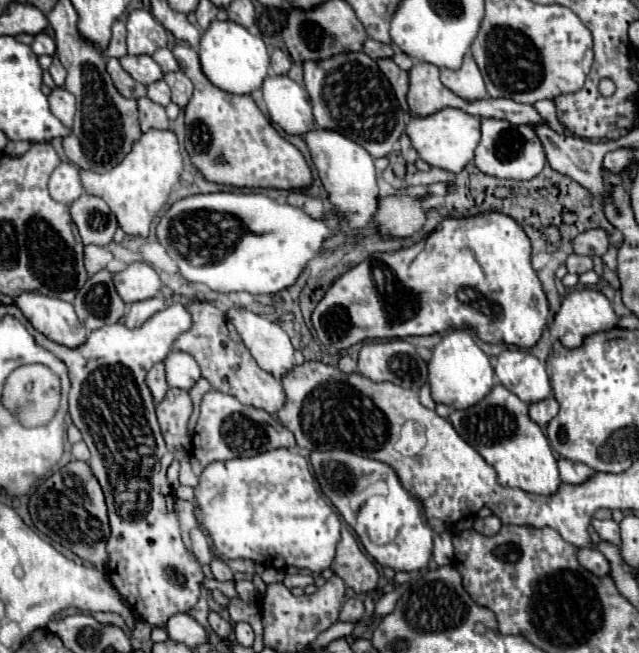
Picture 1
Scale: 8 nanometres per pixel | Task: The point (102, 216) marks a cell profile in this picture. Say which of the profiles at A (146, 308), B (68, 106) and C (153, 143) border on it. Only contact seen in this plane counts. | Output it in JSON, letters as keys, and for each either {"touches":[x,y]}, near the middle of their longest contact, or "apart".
{"A":"apart","B":"apart","C":{"touches":[106,204]}}

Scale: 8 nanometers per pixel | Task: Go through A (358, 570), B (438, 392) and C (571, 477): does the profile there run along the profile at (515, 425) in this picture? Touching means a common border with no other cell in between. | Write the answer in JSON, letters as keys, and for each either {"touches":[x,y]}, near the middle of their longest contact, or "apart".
{"A":"apart","B":{"touches":[477,402]},"C":{"touches":[558,471]}}

